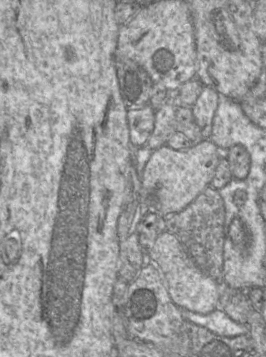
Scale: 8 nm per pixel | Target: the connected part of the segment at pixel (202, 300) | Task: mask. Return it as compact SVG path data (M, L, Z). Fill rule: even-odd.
M167 230L164 231L157 237L153 246L145 251L151 262L156 262L166 282L169 295L179 308L200 314L207 314L218 309L219 284L196 265L176 235Z

